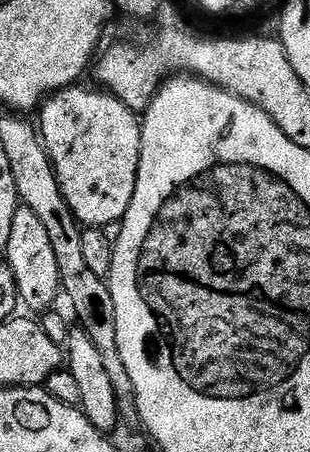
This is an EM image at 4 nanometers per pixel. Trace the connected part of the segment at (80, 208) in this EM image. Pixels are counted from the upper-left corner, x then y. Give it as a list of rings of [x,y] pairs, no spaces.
[[[74,84],[50,94],[39,107],[39,137],[49,154],[49,163],[57,173],[59,188],[78,223],[85,228],[109,228],[112,222],[113,225],[120,223],[135,196],[141,151],[141,118],[113,94],[101,88],[92,89],[88,90],[85,84]]]

